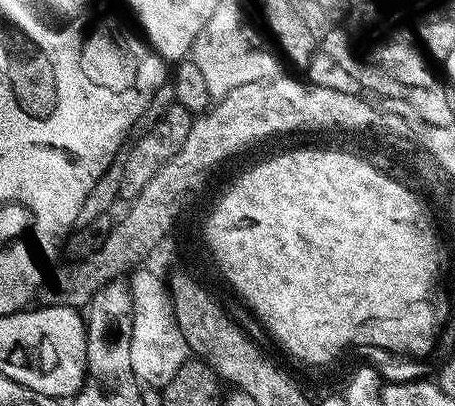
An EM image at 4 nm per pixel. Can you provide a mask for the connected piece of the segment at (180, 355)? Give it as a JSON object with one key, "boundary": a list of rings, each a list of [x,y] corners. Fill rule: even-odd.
{"boundary":[[[145,268],[135,269],[128,280],[133,302],[131,363],[133,374],[145,387],[161,389],[172,380],[176,371],[189,359],[190,351],[180,333],[172,310],[169,287],[164,278]]]}

